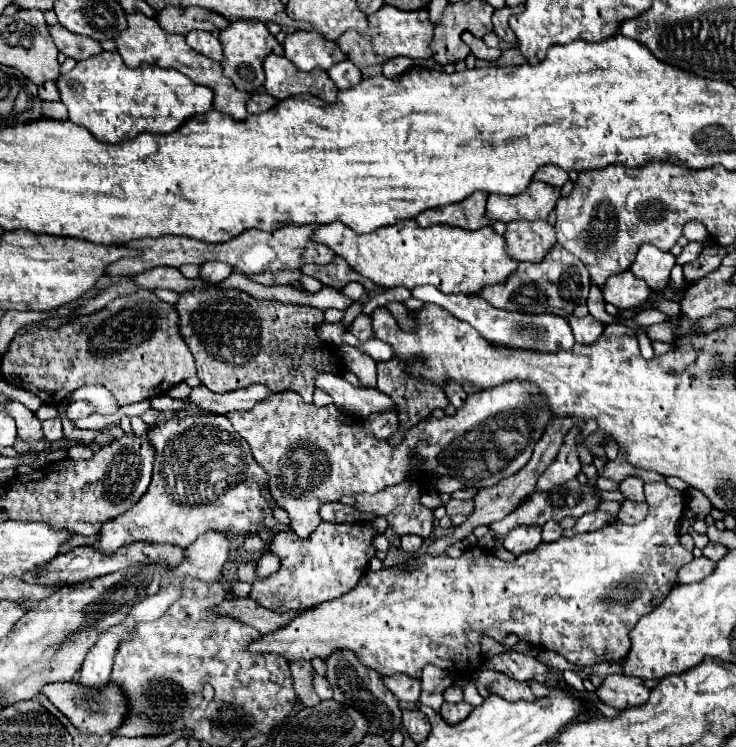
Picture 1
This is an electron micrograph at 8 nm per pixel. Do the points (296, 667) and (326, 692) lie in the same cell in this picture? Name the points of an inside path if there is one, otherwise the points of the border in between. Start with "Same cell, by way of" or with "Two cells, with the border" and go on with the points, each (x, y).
Two cells, with the border (315, 674), (313, 686), (314, 690), (316, 691), (316, 694), (318, 694), (321, 701)

